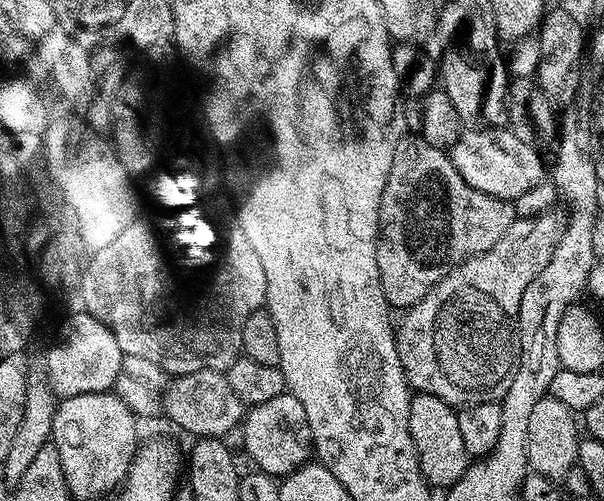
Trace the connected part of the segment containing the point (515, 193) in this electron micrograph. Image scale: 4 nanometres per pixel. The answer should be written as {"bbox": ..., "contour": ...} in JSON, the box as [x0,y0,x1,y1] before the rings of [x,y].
{"bbox":[450,126,546,202],"contour":[[[476,126],[471,130],[461,131],[450,149],[450,155],[452,165],[456,167],[458,174],[462,174],[462,178],[466,178],[466,182],[470,182],[470,186],[474,186],[474,190],[482,190],[482,194],[490,194],[494,198],[503,200],[514,202],[519,196],[526,194],[526,190],[530,190],[530,186],[538,186],[538,182],[545,179],[546,176],[545,161],[544,164],[540,161],[541,153],[516,138],[513,132],[504,126],[499,128]]]}

